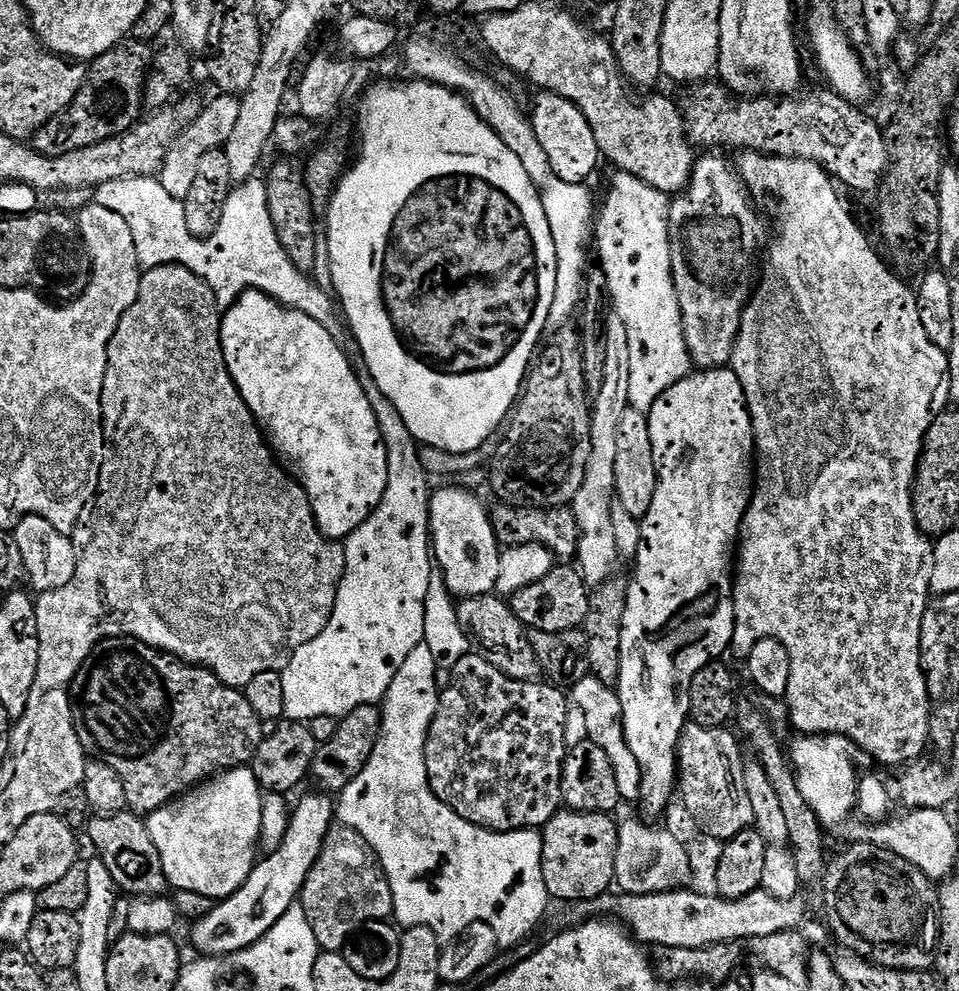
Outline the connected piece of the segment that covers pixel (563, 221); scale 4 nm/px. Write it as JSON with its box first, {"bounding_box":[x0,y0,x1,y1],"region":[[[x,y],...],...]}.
{"bounding_box":[538,175,592,330],"region":[[[553,175],[547,176],[538,187],[540,201],[546,210],[546,222],[550,222],[550,234],[554,240],[554,250],[558,262],[554,302],[550,306],[548,315],[548,328],[555,330],[565,327],[577,315],[578,307],[581,305],[582,285],[586,273],[584,248],[592,218],[592,196],[587,192],[587,187],[584,184],[562,182]]]}

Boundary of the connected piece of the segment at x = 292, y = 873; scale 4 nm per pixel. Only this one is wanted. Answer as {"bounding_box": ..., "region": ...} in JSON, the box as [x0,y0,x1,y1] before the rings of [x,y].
{"bounding_box":[192,795,334,958],"region":[[[331,795],[304,796],[296,804],[296,809],[291,809],[288,818],[288,829],[284,832],[284,841],[278,846],[276,852],[267,853],[259,862],[252,865],[250,878],[242,882],[240,889],[233,896],[226,896],[197,922],[192,928],[192,944],[197,948],[199,955],[204,958],[228,956],[231,952],[241,952],[249,948],[263,936],[290,910],[292,904],[297,903],[302,886],[318,854],[324,844],[325,834],[334,826],[334,800]]]}

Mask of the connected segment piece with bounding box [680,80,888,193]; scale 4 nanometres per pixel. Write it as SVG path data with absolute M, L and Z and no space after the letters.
M710 80L695 85L695 89L684 100L681 99L680 108L689 144L697 149L708 147L704 149L724 150L720 148L730 147L736 148L735 150L763 152L765 156L801 156L804 160L821 164L829 176L856 192L875 193L881 187L883 174L888 169L886 142L881 125L876 125L866 113L860 112L864 110L842 98L837 92L822 88L802 98L761 96L762 98L754 100L744 100L748 98L738 99L725 85L713 82L715 81Z

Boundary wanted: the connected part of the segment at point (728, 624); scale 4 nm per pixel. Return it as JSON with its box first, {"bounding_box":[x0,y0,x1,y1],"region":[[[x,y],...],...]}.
{"bounding_box":[618,366,754,816],"region":[[[731,366],[722,368],[706,368],[693,370],[686,378],[674,382],[670,390],[666,390],[658,402],[646,414],[650,426],[650,446],[654,450],[654,466],[656,467],[656,489],[654,502],[650,502],[650,510],[639,521],[641,542],[634,559],[636,569],[632,572],[632,580],[628,584],[625,596],[626,610],[622,618],[622,666],[620,667],[620,683],[618,691],[622,702],[622,722],[626,734],[626,746],[638,758],[638,766],[643,774],[643,786],[638,801],[644,807],[643,815],[660,816],[664,807],[671,802],[678,788],[678,769],[676,766],[676,747],[680,741],[682,730],[690,723],[690,682],[702,666],[711,664],[713,660],[723,657],[732,647],[734,638],[734,602],[732,601],[732,585],[734,583],[734,553],[740,539],[740,526],[744,523],[744,515],[752,500],[754,487],[754,441],[752,439],[752,419],[748,413],[748,403],[742,390],[742,382],[738,382],[738,374],[734,374]]]}

